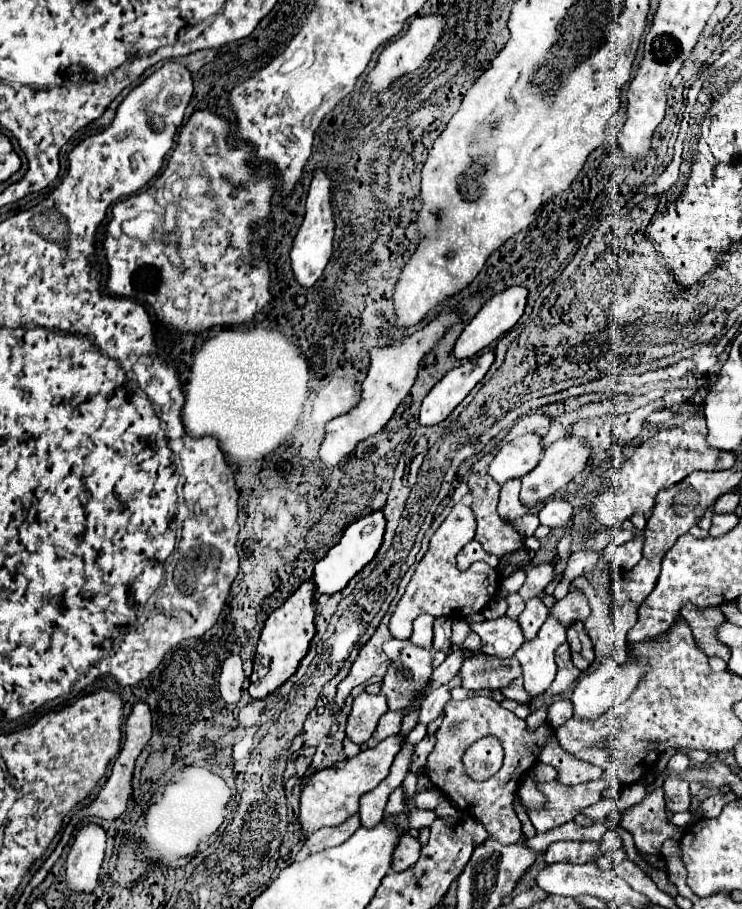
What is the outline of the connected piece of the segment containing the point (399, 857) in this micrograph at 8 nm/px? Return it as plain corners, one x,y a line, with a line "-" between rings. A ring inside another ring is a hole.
407,832
399,834
399,846
395,846
395,854
391,858
391,870
401,872
413,866
415,860
419,858
419,850
421,850
421,844
417,842
417,838
409,836

